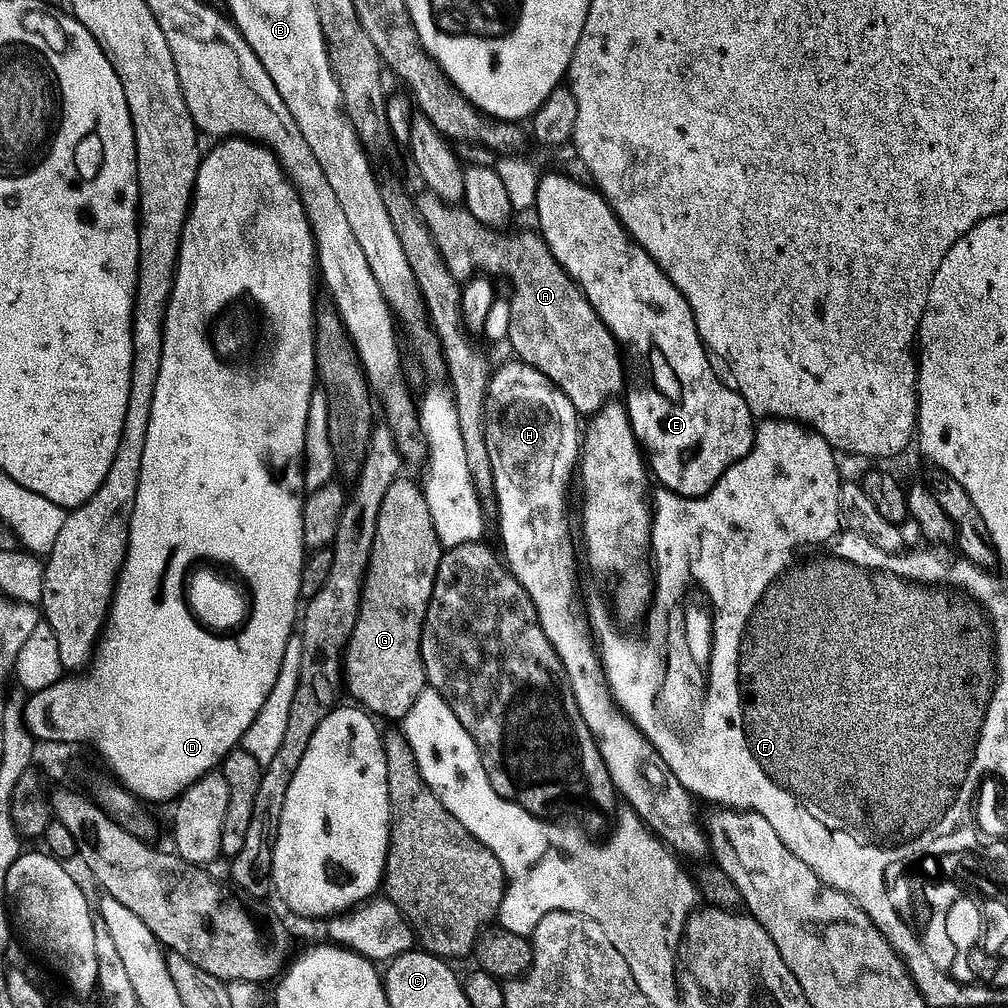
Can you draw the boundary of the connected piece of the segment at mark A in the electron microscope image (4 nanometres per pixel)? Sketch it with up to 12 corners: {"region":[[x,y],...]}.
{"region":[[424,190],[450,274],[505,276],[518,360],[591,418],[625,391],[622,348],[543,236],[499,236]]}

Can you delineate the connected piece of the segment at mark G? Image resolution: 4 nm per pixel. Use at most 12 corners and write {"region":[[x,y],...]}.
{"region":[[424,488],[382,498],[349,692],[403,722],[445,551]]}

